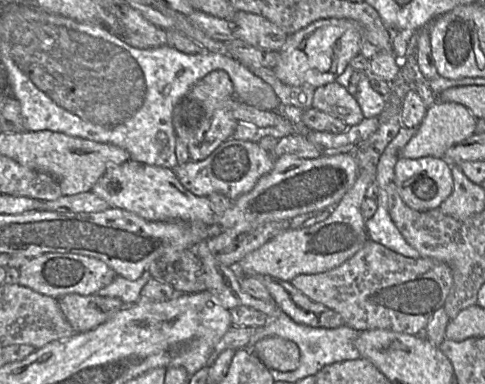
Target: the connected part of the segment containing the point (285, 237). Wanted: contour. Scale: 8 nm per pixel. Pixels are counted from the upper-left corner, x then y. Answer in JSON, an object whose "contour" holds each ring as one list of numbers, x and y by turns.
{"contour":[[376,166,360,169,358,177,324,220,308,227,287,228,258,249,248,253,236,265,242,275,265,274,291,281,299,274,321,273,333,269,357,253,368,241,366,219,361,205,368,186,375,181]]}

